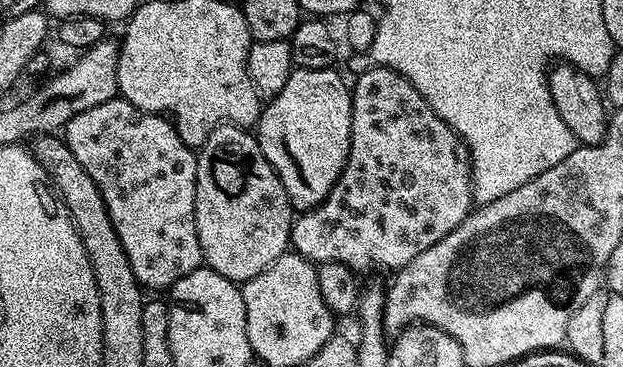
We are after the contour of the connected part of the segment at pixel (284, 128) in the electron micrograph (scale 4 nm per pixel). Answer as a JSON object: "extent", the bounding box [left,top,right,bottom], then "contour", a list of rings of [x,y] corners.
{"extent":[257,68,351,210],"contour":[[[296,68],[291,73],[285,90],[266,101],[257,125],[257,139],[265,158],[281,178],[291,207],[295,210],[316,208],[333,190],[337,178],[347,161],[351,145],[351,88],[338,76],[335,68],[305,70]]]}

